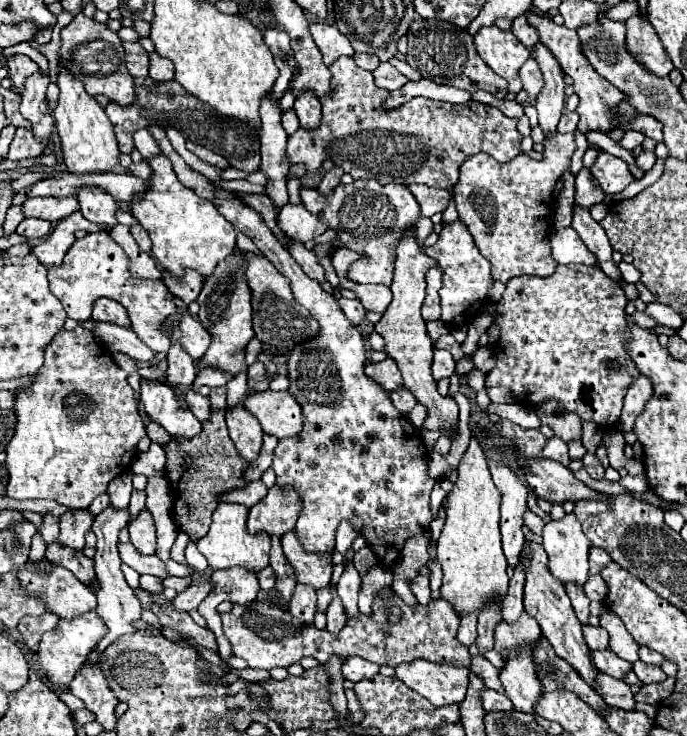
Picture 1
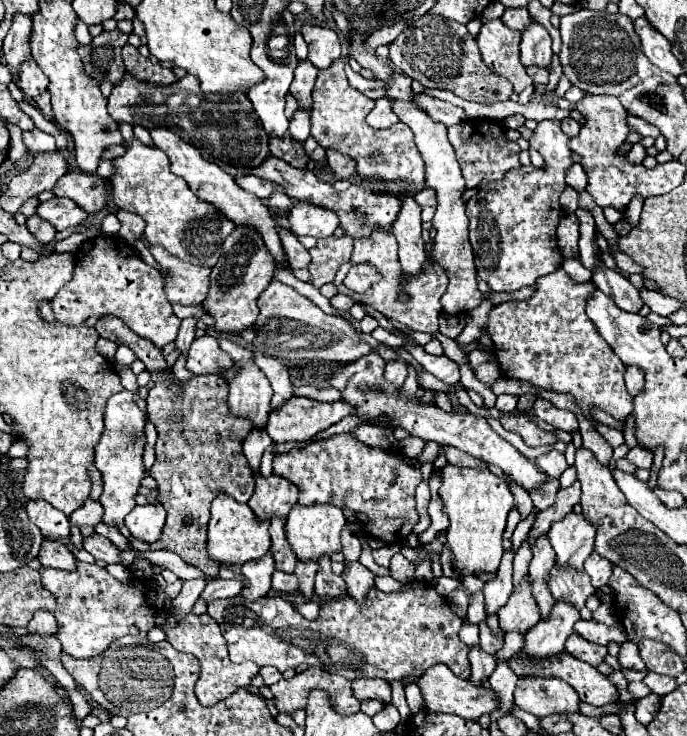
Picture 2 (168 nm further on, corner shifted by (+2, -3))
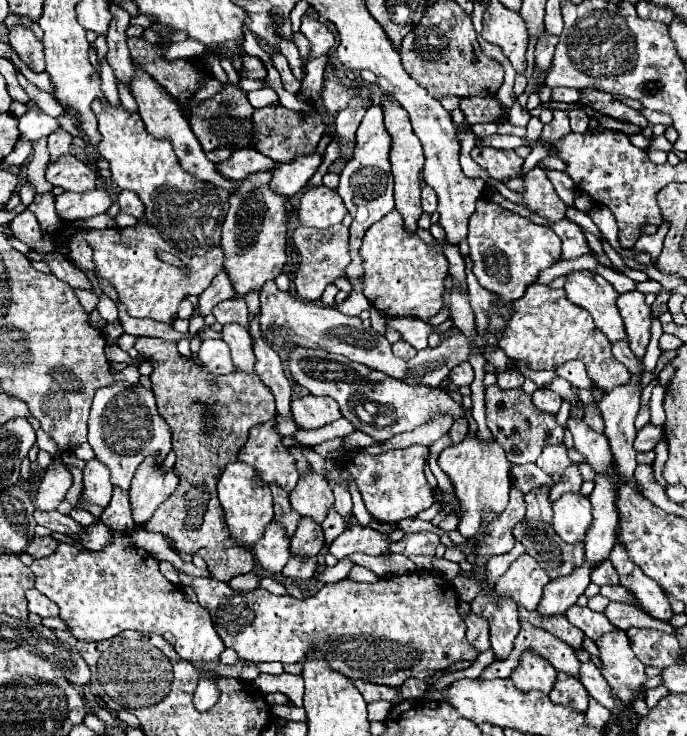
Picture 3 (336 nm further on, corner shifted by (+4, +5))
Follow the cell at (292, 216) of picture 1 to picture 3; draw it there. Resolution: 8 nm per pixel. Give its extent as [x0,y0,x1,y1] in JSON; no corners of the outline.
[297,186,347,228]

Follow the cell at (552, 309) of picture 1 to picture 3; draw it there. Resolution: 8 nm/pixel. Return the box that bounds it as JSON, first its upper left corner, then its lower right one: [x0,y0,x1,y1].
[499,284,629,392]

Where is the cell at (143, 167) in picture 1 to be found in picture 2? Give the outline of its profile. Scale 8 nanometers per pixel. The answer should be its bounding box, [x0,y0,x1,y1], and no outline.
[53,172,107,214]

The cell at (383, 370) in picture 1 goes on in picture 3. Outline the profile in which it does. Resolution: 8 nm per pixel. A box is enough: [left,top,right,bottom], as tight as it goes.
[393,340,417,360]

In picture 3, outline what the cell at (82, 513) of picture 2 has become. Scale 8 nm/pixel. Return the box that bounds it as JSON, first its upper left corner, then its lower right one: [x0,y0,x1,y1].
[81,460,111,508]

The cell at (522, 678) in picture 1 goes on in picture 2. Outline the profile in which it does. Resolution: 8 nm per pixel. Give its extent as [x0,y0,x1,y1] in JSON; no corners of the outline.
[523,600,579,666]

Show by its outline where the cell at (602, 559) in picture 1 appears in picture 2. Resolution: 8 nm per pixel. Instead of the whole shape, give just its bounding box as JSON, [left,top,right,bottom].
[585,552,613,590]

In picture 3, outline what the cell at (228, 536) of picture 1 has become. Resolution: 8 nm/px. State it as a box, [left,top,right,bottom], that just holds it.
[217,462,273,546]

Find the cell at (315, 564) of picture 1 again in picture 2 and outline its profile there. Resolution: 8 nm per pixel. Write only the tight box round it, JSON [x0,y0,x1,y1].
[287,504,347,562]

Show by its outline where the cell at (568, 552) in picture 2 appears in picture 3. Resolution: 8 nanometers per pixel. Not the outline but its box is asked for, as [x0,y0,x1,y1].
[553,492,593,544]

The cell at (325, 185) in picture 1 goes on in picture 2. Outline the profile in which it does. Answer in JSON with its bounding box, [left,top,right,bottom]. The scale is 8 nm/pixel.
[327,148,355,178]

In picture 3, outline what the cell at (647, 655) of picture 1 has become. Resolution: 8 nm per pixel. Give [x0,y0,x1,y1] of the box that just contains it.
[597,632,647,706]

